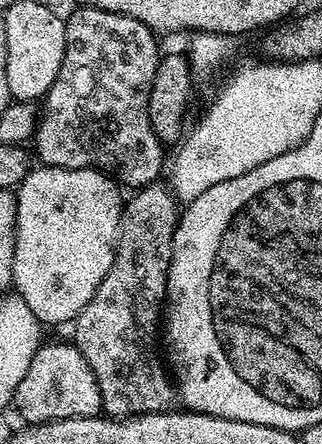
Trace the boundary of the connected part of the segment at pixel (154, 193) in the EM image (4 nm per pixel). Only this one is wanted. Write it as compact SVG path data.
M163 183L147 184L135 193L132 201L125 203L120 218L120 242L112 269L102 278L102 286L94 298L74 321L76 348L90 362L104 403L103 411L112 418L141 416L147 412L166 412L173 407L172 399L178 396L173 377L162 355L162 313L168 295L168 271L172 262L172 243L176 225L180 223L181 205L171 187Z

